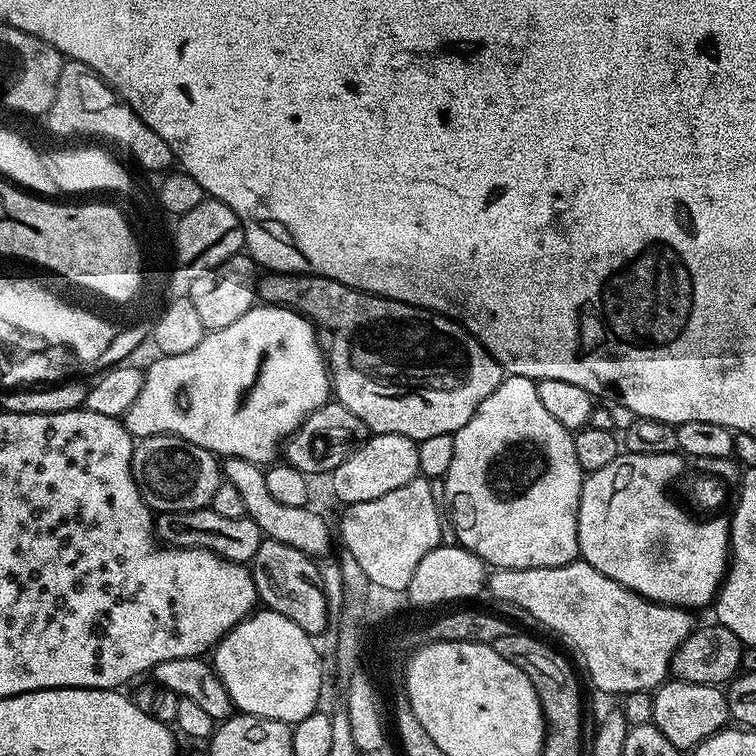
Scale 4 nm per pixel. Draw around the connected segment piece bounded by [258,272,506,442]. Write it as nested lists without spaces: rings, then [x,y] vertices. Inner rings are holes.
[[[272,272],[265,276],[268,277],[265,280],[263,277],[258,284],[259,299],[269,304],[281,304],[283,308],[292,308],[312,321],[312,326],[316,329],[316,338],[320,341],[320,348],[324,351],[324,358],[328,365],[335,403],[346,406],[350,414],[358,414],[358,418],[362,418],[369,433],[402,434],[417,442],[434,438],[434,434],[455,434],[459,428],[466,426],[466,422],[470,422],[474,410],[478,410],[478,406],[482,406],[482,402],[486,402],[486,398],[490,398],[490,394],[494,394],[494,390],[498,390],[498,386],[504,381],[506,373],[503,366],[487,352],[483,344],[479,344],[464,329],[463,324],[449,320],[447,316],[441,316],[438,312],[431,312],[428,308],[419,308],[416,304],[407,304],[401,300],[391,300],[385,296],[373,296],[370,292],[360,292],[356,288],[325,276],[305,276],[291,272]]]

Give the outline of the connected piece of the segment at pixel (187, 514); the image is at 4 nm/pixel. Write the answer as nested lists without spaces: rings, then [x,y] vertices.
[[[211,506],[198,510],[186,510],[185,512],[162,512],[155,517],[154,531],[165,545],[174,548],[205,548],[224,560],[232,560],[235,564],[247,565],[258,554],[258,546],[262,539],[260,527],[250,519],[248,515],[242,518],[225,518],[223,514],[214,514]]]

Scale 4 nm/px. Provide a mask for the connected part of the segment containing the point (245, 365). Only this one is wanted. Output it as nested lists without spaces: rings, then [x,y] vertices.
[[[253,306],[246,310],[248,320],[238,318],[230,326],[212,330],[194,350],[181,356],[155,357],[156,364],[147,365],[146,378],[134,406],[122,417],[133,438],[146,436],[181,436],[195,444],[203,444],[207,452],[227,454],[268,466],[277,459],[284,443],[280,436],[280,372],[276,370],[276,350],[270,338],[270,320]]]

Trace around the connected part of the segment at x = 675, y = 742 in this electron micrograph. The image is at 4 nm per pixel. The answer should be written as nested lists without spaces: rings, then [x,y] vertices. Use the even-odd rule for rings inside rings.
[[[669,678],[652,692],[654,714],[652,725],[662,732],[663,737],[679,750],[691,750],[706,738],[729,727],[728,698],[723,687],[715,684],[695,684]]]

